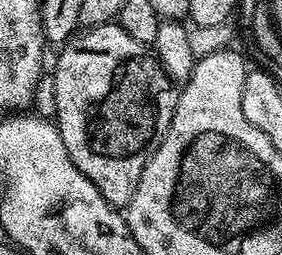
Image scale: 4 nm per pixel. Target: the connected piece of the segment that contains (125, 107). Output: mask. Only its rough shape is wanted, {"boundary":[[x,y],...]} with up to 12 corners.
{"boundary":[[115,22],[55,62],[69,160],[125,208],[179,99]]}

